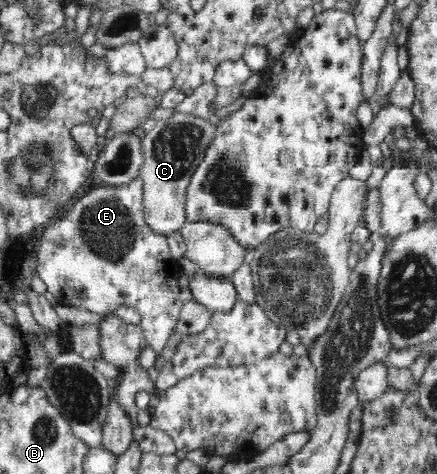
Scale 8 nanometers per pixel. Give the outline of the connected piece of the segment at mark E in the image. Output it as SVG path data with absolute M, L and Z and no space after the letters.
M140 176L128 184L103 184L79 198L69 212L62 212L59 217L49 220L38 246L36 274L59 303L75 310L105 316L114 313L119 306L136 308L141 314L140 327L146 337L146 346L160 356L179 322L182 306L176 279L179 270L177 259L170 253L167 237L148 229L143 214L143 188Z

